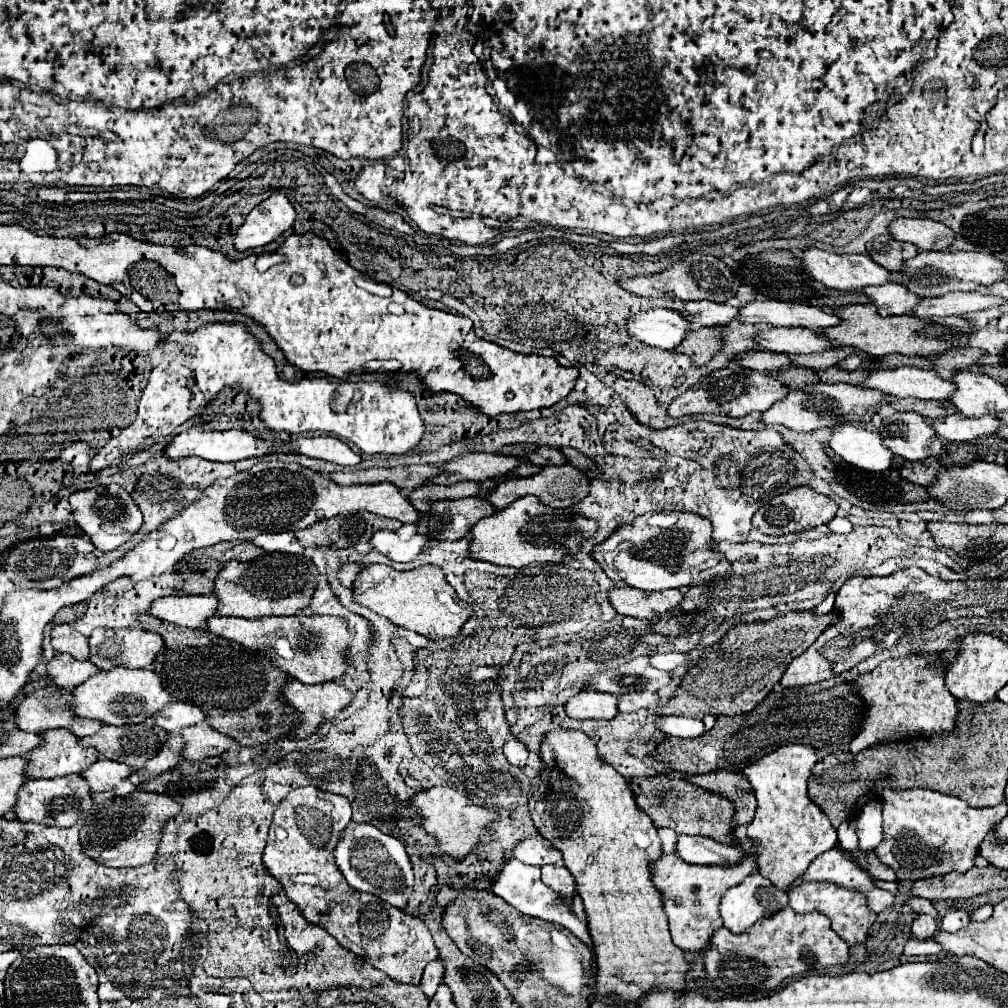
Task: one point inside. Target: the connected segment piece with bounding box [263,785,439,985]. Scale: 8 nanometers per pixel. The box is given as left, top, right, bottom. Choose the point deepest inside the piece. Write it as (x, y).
(299, 854)

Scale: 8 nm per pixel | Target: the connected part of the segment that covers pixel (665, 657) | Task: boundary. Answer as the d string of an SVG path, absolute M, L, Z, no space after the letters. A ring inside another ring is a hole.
M657 653L657 655L649 655L649 661L653 667L661 671L673 671L677 667L689 665L687 655L681 655L681 653Z

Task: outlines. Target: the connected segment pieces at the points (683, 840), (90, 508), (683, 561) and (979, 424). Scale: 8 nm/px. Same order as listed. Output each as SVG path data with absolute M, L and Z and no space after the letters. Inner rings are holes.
M677 835L675 849L683 861L697 865L727 865L727 861L737 861L737 849L711 837Z
M115 483L107 485L107 487L75 491L69 497L69 503L71 503L71 511L73 511L77 525L89 535L93 545L101 551L117 549L129 537L133 537L133 533L137 533L137 529L143 523L143 517L141 517L141 511L137 509L137 505L133 505L131 497L125 493L125 489Z
M645 513L631 523L621 523L607 541L597 543L591 551L593 559L601 565L605 575L611 581L625 581L625 585L643 589L643 591L661 591L661 589L679 589L687 585L697 585L701 581L711 581L717 575L731 571L725 555L711 551L711 523L705 517L691 513Z
M961 413L939 417L929 423L931 423L933 431L947 441L973 441L983 435L995 435L995 431L1001 425L995 415L965 417Z

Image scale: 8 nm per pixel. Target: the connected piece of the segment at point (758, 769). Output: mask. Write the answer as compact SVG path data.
M791 743L745 767L745 775L749 777L759 803L755 819L747 825L747 835L759 843L759 873L781 891L787 891L803 877L815 857L837 845L837 831L807 797L807 779L815 763L817 755L813 747Z

